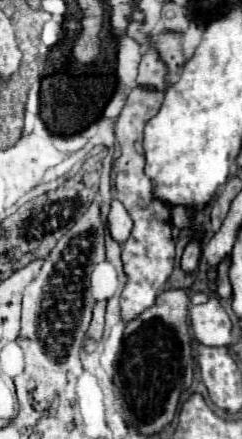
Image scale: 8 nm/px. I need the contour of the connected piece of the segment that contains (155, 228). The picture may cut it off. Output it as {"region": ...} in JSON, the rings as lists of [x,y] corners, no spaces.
{"region":[[[139,85],[129,93],[123,111],[115,125],[115,135],[121,145],[121,159],[117,163],[117,177],[115,177],[115,197],[125,205],[127,213],[133,219],[133,229],[129,239],[121,247],[123,271],[127,275],[125,289],[121,293],[121,315],[125,321],[135,319],[147,307],[151,307],[161,293],[165,281],[173,271],[173,257],[175,257],[175,241],[171,237],[171,209],[167,203],[153,199],[151,195],[151,181],[143,173],[145,155],[143,155],[143,127],[145,123],[157,115],[163,103],[163,91],[159,89],[141,89]]]}

